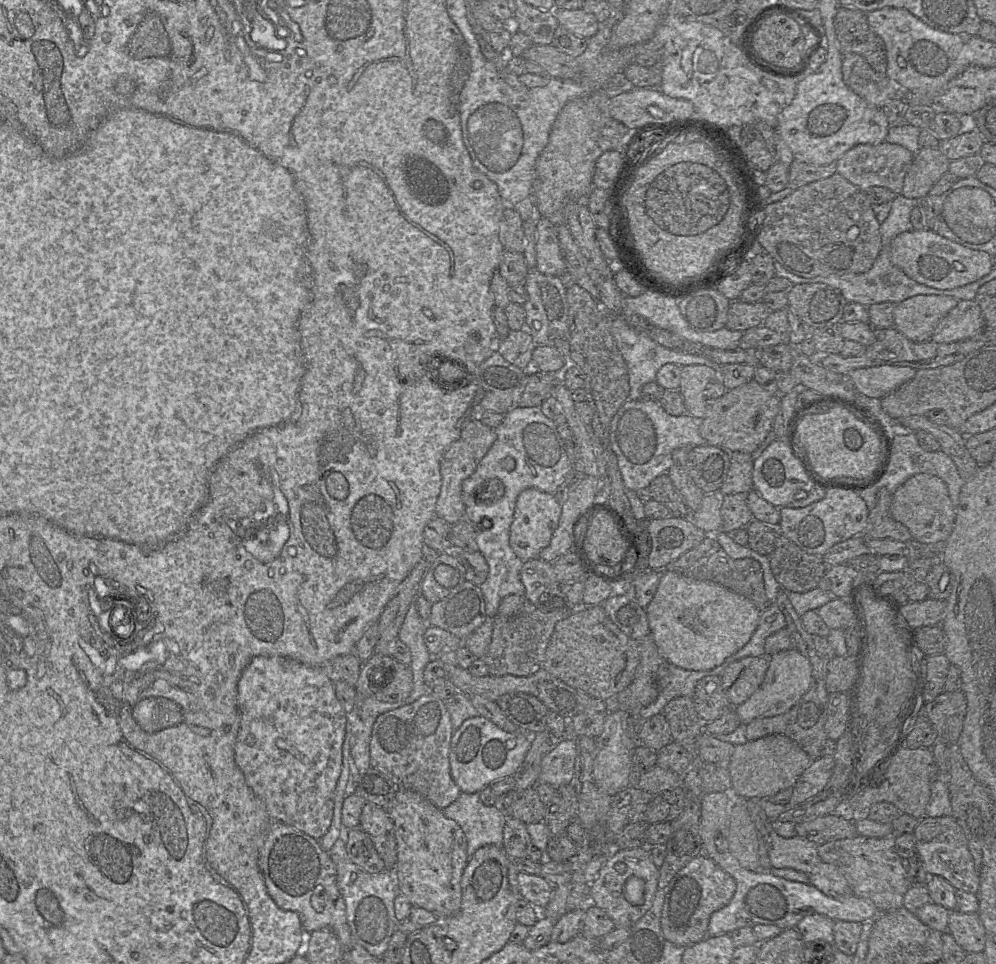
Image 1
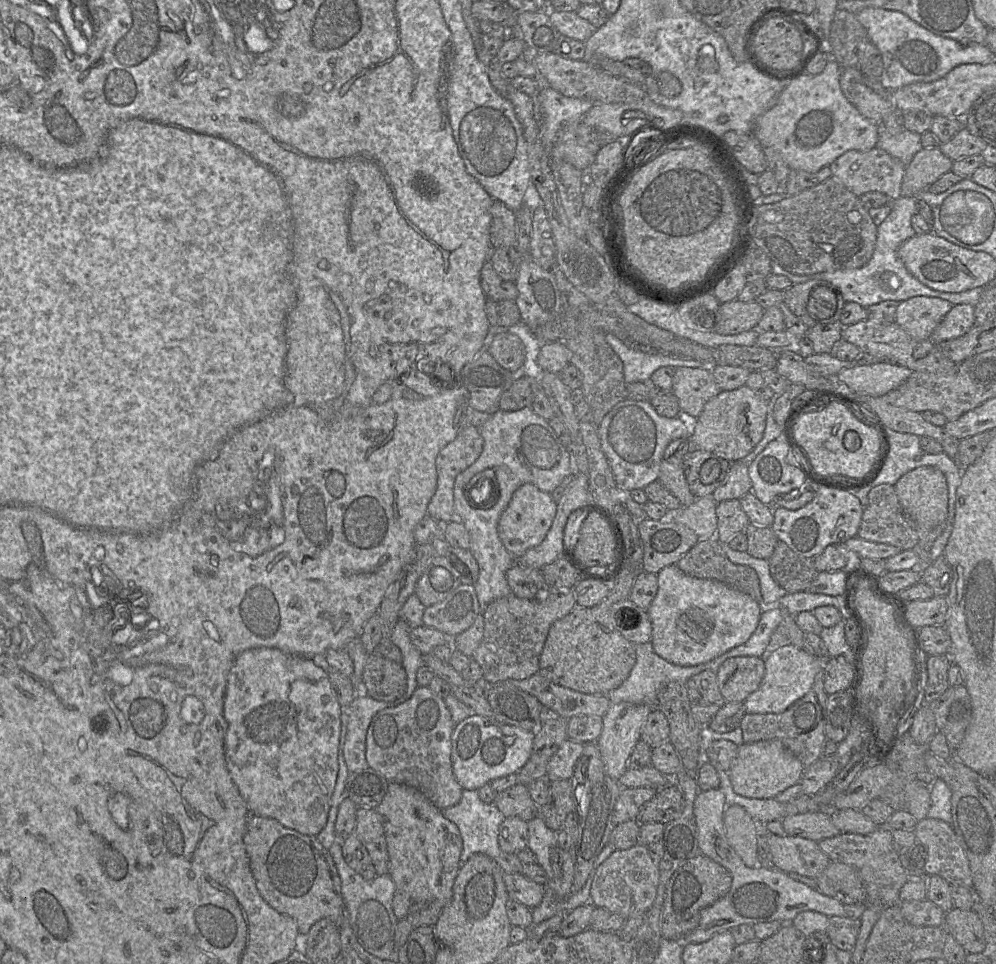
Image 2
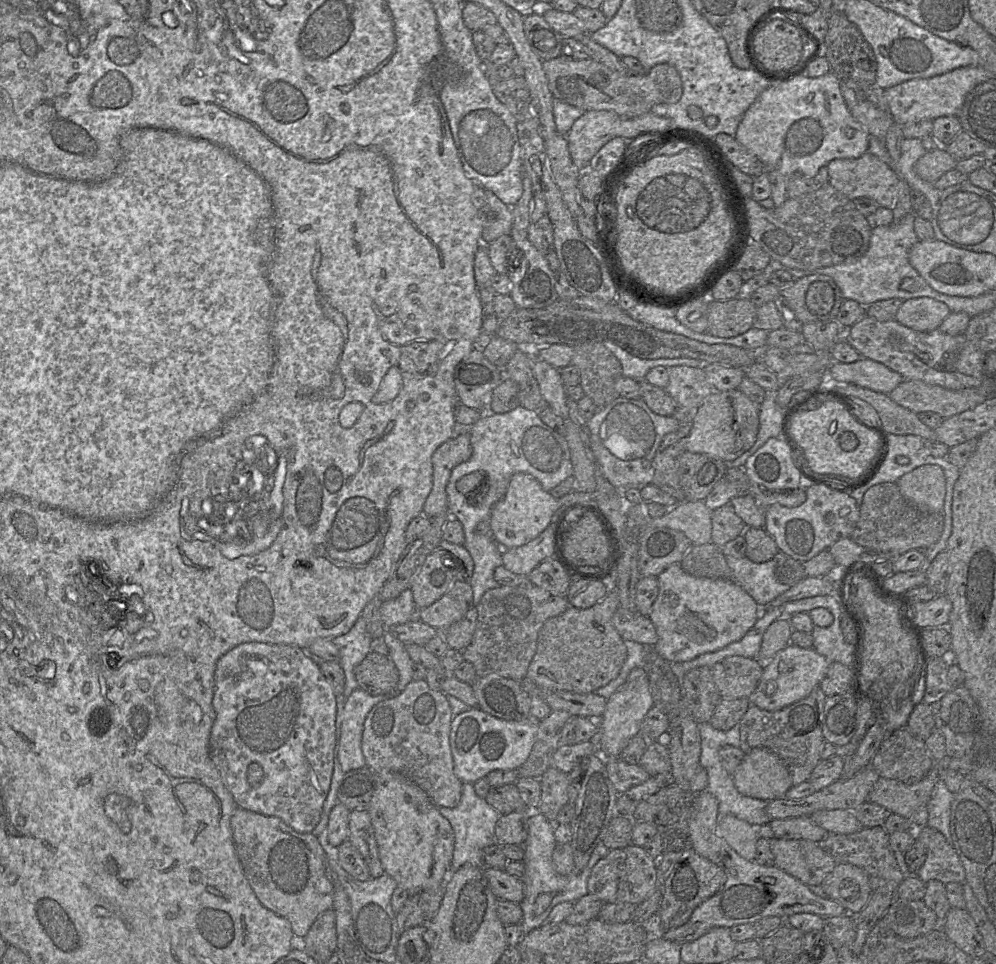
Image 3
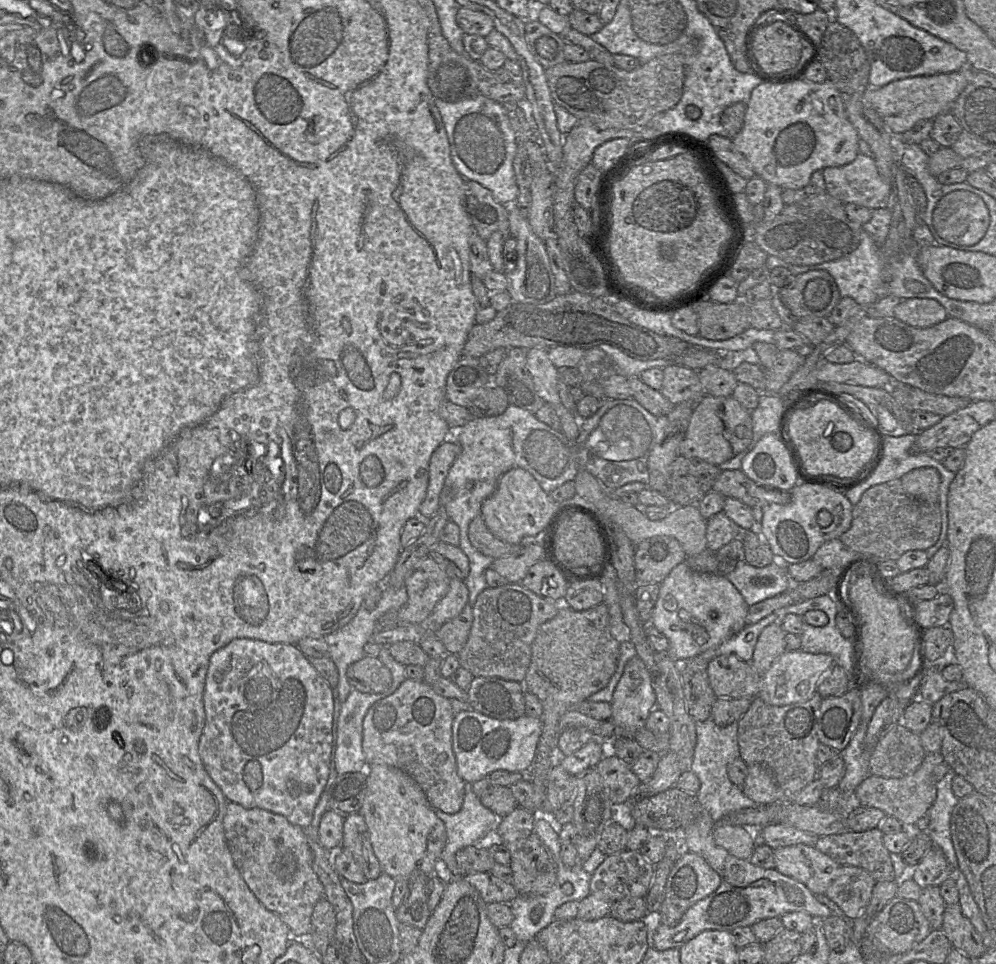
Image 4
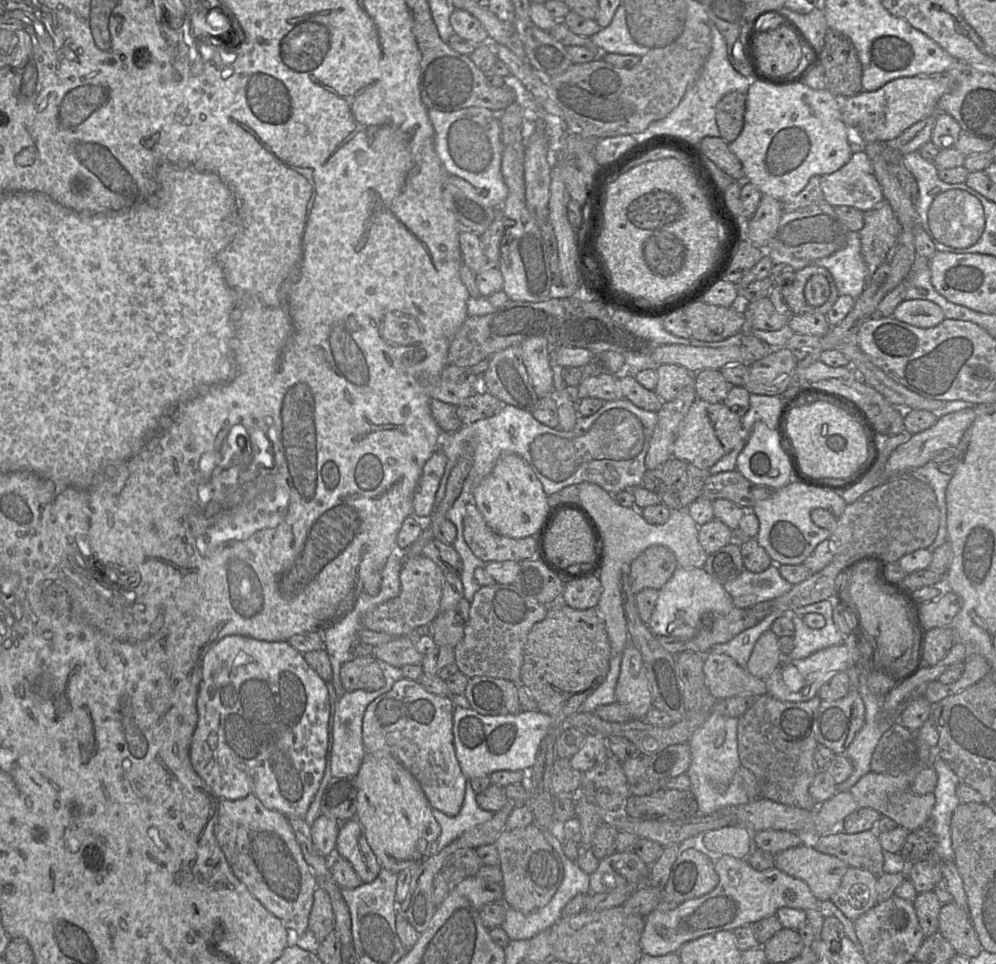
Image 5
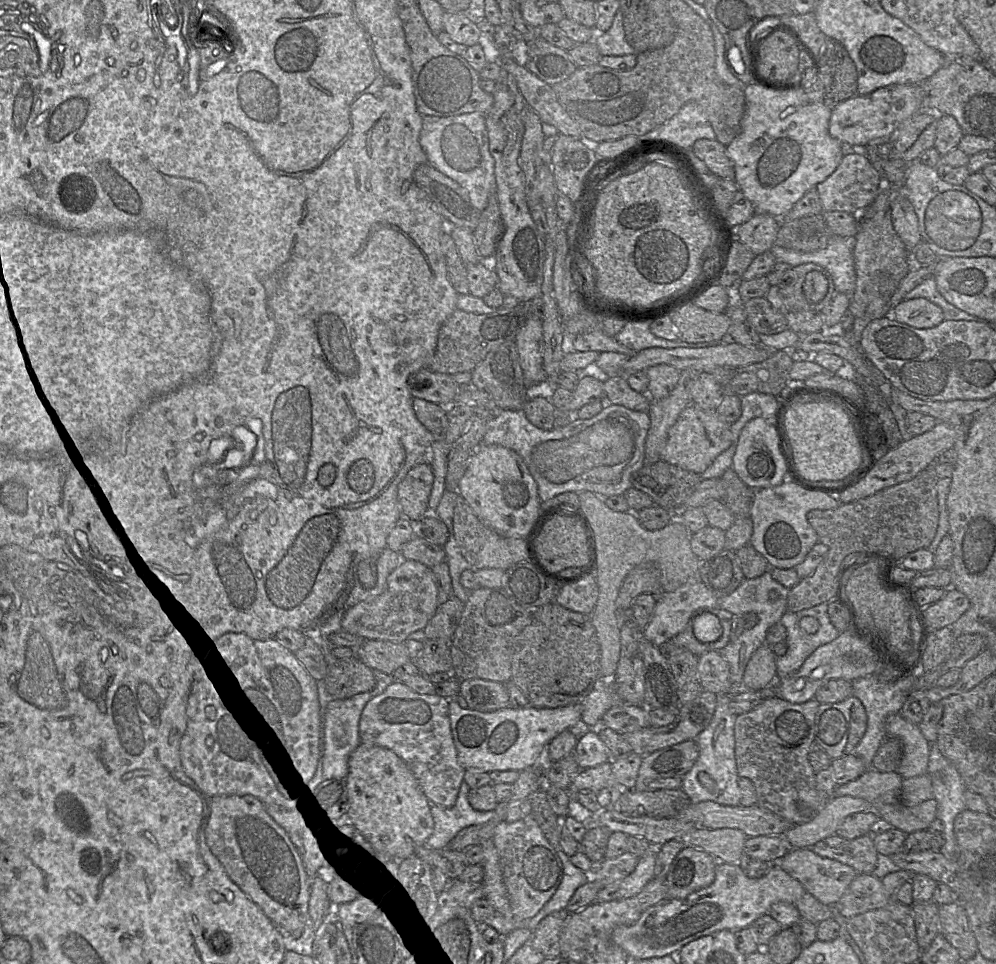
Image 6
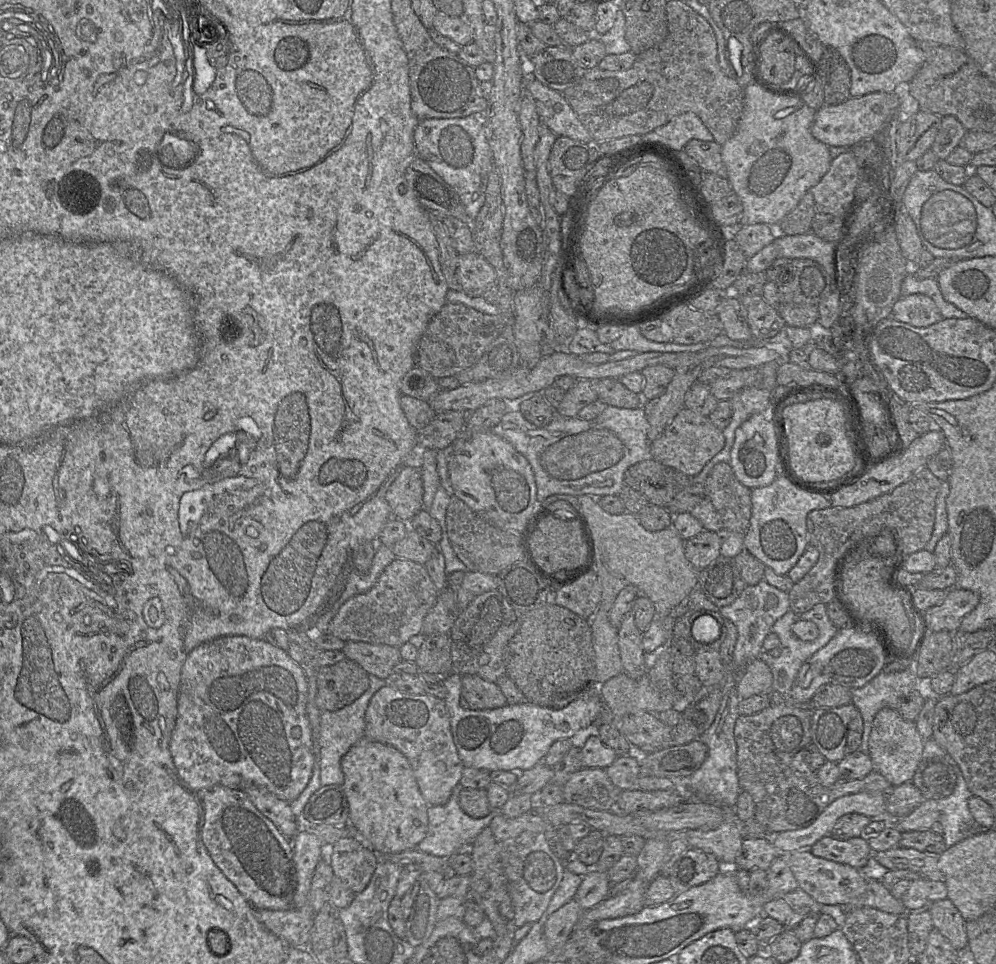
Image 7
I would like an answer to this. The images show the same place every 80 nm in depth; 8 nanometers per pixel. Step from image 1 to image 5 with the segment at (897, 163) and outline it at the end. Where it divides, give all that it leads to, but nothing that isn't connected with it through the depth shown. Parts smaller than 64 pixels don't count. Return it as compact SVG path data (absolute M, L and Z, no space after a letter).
M865 152L853 153L843 167L831 174L821 176L821 189L825 201L833 207L849 206L865 212L885 201L871 161Z

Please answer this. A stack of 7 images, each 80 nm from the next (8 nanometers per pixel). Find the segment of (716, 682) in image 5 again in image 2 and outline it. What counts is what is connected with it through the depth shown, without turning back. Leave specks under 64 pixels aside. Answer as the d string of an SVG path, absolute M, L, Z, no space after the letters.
M753 656L728 658L716 671L718 687L726 702L744 703L759 688L764 675L764 658Z

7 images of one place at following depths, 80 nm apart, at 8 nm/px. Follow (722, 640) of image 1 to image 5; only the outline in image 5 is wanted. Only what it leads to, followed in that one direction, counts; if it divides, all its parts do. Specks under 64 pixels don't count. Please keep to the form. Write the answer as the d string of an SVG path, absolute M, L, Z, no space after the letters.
M677 567L668 582L659 590L655 608L648 622L656 636L691 639L700 631L700 621L708 613L726 614L734 608L733 600L723 584L702 567Z

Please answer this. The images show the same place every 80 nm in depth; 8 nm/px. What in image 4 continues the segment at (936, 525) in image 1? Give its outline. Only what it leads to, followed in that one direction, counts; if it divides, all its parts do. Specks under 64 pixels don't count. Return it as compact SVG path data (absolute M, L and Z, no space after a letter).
M932 467L912 470L901 477L906 493L928 503L939 503L940 473Z

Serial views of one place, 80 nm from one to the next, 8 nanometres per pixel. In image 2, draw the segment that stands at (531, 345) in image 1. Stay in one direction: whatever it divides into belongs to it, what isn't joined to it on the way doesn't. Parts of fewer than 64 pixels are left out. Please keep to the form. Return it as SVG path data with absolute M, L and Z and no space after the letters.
M502 329L494 336L488 352L500 366L513 373L519 373L525 361L524 343L507 329Z

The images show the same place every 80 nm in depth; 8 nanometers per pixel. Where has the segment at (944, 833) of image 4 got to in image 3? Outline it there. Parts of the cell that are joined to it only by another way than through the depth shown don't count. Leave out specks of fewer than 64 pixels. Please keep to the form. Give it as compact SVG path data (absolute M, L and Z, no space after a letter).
M942 779L935 784L931 798L926 805L928 811L927 826L936 829L951 843L950 819L953 794Z

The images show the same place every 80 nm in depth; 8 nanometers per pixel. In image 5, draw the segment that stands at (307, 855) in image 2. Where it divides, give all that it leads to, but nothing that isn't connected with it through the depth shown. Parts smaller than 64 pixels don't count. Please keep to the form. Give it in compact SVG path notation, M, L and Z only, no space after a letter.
M254 795L238 800L219 799L214 833L238 880L286 929L303 935L308 930L313 895L318 884L288 818L265 807Z

